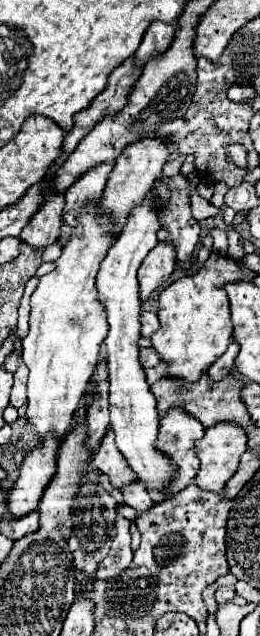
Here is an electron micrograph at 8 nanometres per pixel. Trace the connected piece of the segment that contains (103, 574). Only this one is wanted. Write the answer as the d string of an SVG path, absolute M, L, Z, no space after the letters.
M116 516L116 538L112 542L112 548L108 556L100 562L96 578L100 580L112 580L120 576L132 562L132 550L130 550L130 520Z

